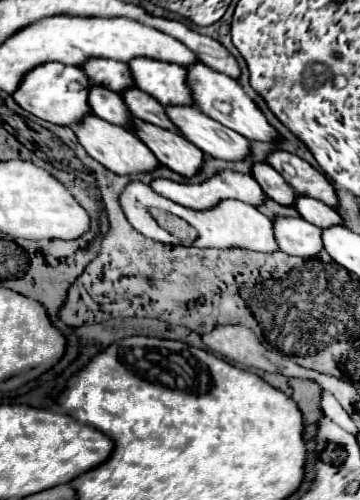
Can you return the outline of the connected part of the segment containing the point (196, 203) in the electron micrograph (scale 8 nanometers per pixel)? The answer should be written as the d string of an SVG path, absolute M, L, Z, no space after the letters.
M218 171L214 173L212 177L208 177L206 181L198 183L198 185L190 185L190 183L178 183L178 181L170 181L170 179L154 179L150 183L150 187L164 195L166 199L172 199L184 207L190 207L190 209L210 209L214 207L218 201L222 199L240 199L244 203L250 203L250 205L260 205L262 199L264 199L264 191L260 189L260 185L254 181L254 177L250 173L240 173L240 171Z

